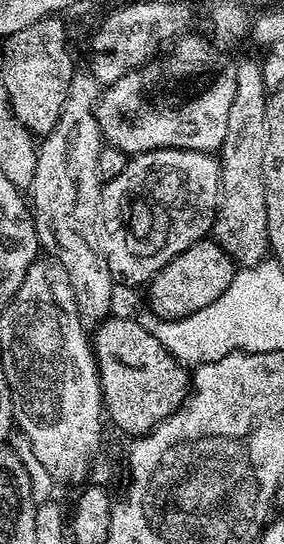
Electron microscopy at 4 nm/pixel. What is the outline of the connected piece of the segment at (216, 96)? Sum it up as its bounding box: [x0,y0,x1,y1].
[94,37,236,155]

